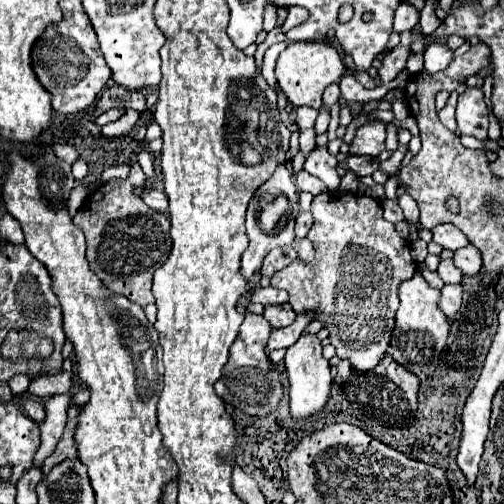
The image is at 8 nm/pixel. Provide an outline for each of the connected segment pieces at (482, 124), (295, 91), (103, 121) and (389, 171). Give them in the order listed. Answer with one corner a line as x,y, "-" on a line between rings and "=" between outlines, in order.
467,89
463,95
459,95
457,111
457,129
461,135
473,135
479,141
487,139
487,127
489,127
489,109
483,101
481,89
=
289,43
289,47
277,57
275,75
281,91
295,107
307,105
313,109
321,107
321,97
327,85
337,83
345,73
345,65
339,53
325,43
=
124,107
112,108
97,117
94,123
98,126
104,126
110,122
116,121
125,111
=
401,145
387,161
383,161
383,163
379,165
379,169
381,169
385,175
395,177
395,173
399,173
399,169
401,169
401,161
403,161
405,151
407,151
407,145

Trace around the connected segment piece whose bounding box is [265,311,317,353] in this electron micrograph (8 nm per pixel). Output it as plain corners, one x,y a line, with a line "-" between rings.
317,311
299,313
291,325
283,327
283,329
277,329
277,331
271,333
265,351
269,353
269,351
275,351
275,349
287,349
289,345
293,345
297,341
297,337
303,333
303,329
305,329
315,317
317,317

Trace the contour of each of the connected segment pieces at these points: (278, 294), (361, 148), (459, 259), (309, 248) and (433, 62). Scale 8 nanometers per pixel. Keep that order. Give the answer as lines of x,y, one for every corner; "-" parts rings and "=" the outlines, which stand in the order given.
259,287
253,291
251,295
251,303
261,303
261,305
281,305
281,303
287,303
287,293
281,291
281,289
275,289
275,287
=
369,123
357,129
349,155
379,155
385,149
385,125
=
467,245
453,253
453,263
463,271
463,275
475,275
481,269
481,255
477,253
477,247
=
307,237
295,239
295,241
293,241
293,249
297,251
297,255
299,255
303,261
311,261
311,259
313,259
313,245
309,243
=
431,43
425,49
425,69
429,73
443,71
453,59
453,51
445,43

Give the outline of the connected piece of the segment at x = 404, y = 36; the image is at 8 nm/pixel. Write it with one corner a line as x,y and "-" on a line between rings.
401,33
401,43
383,57
381,67
379,67
379,77
382,83
389,83
397,77
397,73
405,67
407,57
411,53
411,33

